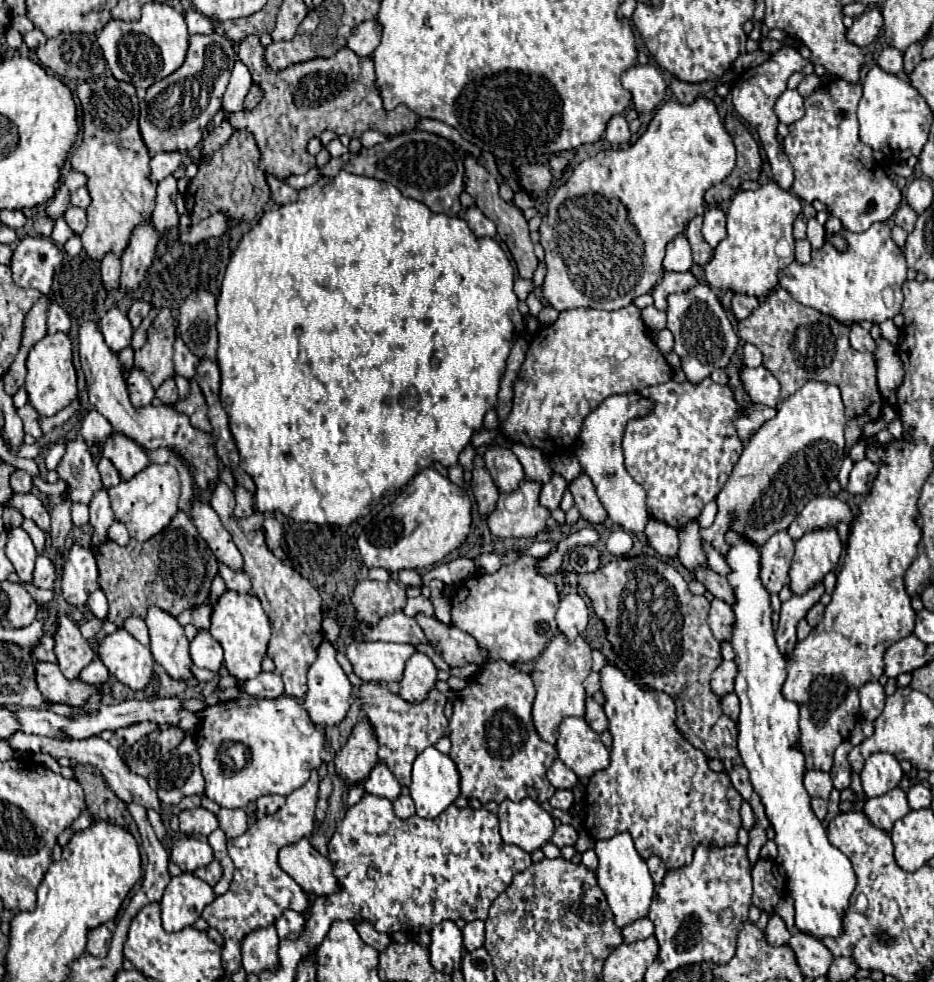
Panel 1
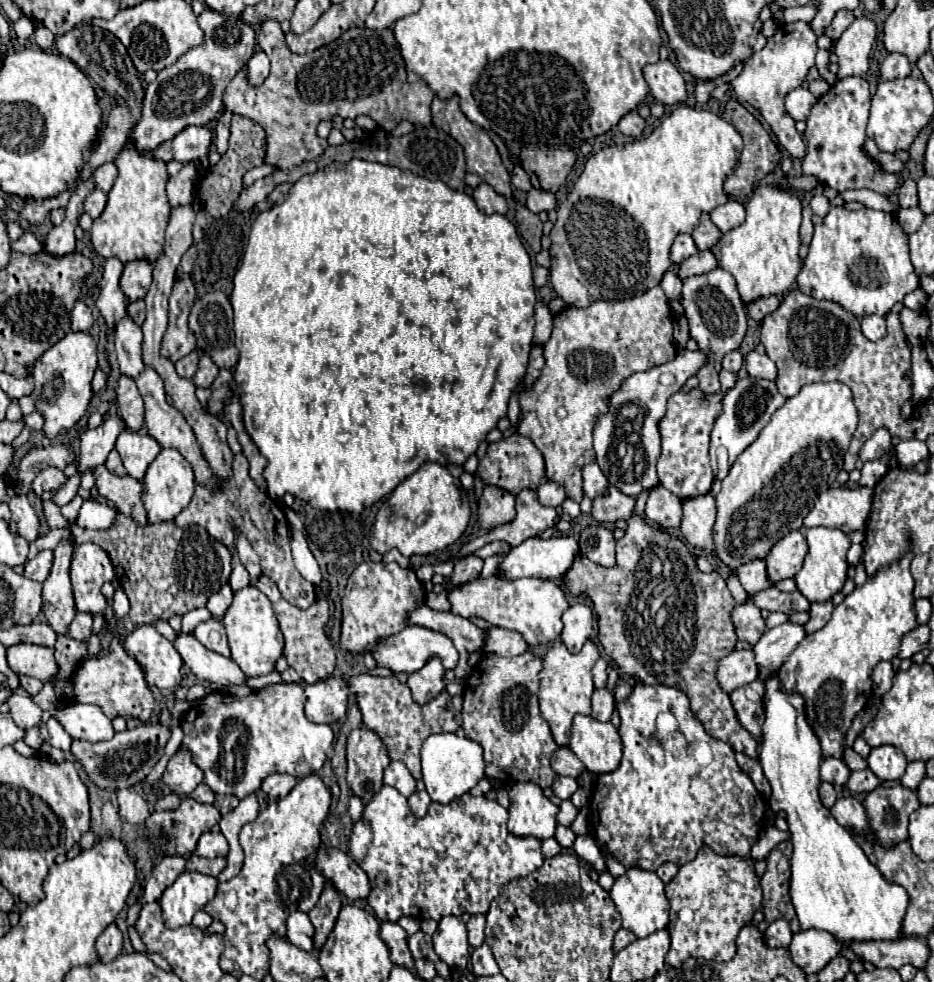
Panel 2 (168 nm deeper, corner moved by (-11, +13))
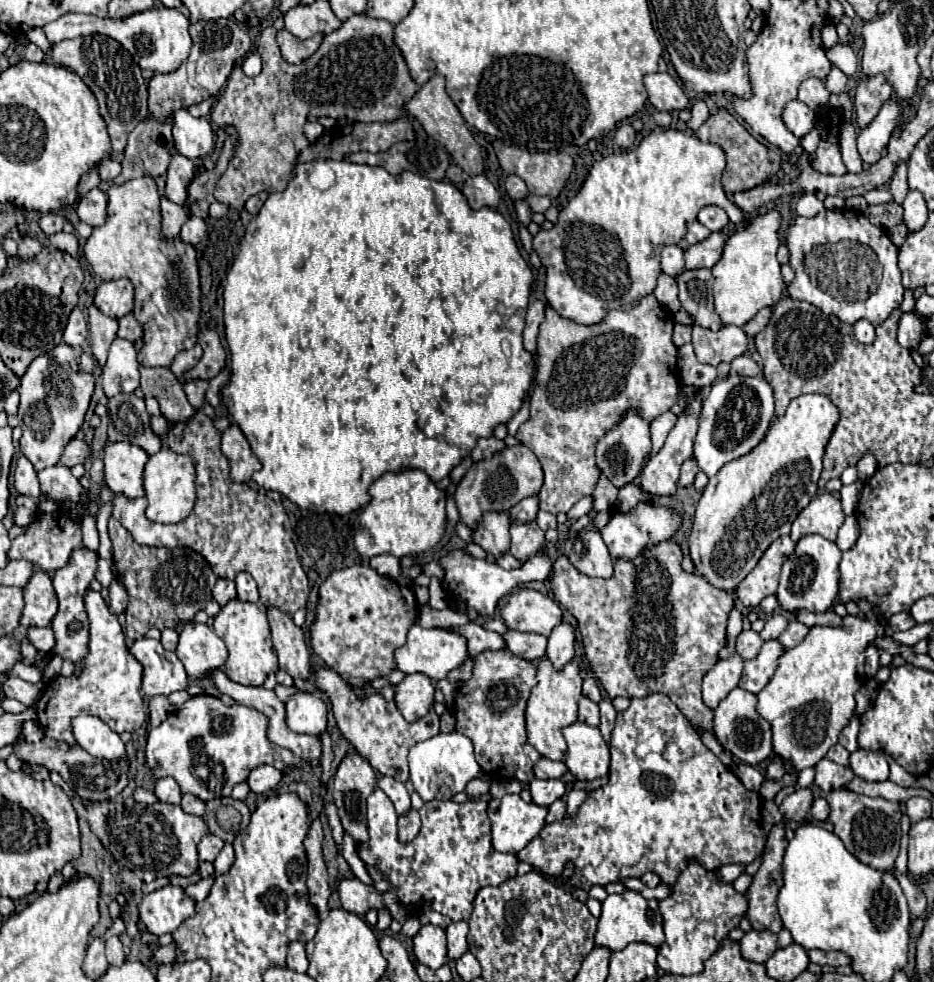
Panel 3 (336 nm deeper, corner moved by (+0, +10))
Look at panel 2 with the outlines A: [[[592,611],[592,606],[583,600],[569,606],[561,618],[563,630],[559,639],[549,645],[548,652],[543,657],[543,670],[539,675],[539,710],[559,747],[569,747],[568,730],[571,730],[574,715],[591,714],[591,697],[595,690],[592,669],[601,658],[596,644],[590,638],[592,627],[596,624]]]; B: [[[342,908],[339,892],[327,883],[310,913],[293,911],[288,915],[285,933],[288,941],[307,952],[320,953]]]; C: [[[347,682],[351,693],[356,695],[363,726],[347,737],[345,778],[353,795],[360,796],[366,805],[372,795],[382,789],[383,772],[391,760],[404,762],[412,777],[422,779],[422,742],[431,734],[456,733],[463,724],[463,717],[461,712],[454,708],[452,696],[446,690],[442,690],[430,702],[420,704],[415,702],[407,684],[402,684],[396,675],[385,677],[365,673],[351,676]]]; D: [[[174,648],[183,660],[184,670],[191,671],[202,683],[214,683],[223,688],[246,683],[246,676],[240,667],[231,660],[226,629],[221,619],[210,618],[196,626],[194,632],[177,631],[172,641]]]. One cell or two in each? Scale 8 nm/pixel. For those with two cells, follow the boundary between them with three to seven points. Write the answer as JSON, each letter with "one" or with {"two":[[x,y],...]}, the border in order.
{"A":{"two":[[589,636],[577,652],[570,651],[560,638]]},"B":{"two":[[308,913],[309,921],[314,930],[312,934],[314,952]]},"C":{"two":[[363,725],[373,729],[379,735],[385,745],[387,755],[391,759]]},"D":{"two":[[193,632],[209,649],[225,657],[230,657]]}}

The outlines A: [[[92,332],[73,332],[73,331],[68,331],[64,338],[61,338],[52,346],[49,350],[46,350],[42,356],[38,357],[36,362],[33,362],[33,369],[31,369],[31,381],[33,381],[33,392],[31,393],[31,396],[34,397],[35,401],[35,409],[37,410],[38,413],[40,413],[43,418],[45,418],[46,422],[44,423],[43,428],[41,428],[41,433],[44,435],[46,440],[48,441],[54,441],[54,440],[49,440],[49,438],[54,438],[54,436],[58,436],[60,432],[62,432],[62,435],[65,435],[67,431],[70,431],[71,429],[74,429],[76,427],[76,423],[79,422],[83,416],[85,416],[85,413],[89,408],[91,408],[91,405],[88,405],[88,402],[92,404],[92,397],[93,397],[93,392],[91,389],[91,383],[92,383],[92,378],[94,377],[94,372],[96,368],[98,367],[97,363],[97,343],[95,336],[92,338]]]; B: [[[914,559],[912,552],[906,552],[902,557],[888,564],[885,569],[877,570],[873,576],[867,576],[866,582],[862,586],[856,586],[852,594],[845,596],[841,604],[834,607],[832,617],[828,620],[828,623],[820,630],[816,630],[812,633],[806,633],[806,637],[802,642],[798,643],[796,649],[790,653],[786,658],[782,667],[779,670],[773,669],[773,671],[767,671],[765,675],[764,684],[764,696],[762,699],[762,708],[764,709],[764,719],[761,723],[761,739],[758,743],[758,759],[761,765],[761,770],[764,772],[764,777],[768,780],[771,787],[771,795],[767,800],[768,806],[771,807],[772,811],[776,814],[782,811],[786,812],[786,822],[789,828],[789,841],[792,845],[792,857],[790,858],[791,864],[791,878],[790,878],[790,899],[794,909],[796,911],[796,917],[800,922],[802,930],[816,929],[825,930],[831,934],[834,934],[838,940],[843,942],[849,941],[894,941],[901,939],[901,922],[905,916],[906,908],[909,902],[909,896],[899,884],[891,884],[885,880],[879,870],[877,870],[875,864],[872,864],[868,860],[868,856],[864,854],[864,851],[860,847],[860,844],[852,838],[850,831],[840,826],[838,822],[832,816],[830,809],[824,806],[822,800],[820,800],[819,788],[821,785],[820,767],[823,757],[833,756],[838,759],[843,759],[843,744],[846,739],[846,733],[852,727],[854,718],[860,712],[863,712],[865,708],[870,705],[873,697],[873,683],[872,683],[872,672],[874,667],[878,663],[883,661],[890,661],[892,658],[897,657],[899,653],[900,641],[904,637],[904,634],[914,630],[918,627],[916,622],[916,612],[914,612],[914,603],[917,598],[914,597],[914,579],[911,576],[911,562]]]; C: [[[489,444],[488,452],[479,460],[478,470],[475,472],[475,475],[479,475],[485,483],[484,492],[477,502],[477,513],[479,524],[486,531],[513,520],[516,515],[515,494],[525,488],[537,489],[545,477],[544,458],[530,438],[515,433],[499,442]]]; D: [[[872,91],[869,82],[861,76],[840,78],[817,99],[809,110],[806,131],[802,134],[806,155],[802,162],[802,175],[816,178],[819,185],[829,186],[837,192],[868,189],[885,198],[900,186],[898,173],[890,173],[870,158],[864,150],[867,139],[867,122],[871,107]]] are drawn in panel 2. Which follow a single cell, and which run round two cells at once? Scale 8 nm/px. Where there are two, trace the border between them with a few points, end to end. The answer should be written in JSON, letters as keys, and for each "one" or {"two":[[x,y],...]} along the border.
{"A":"one","B":{"two":[[779,670],[781,686],[803,698],[807,720],[818,739],[823,756]]},"C":{"two":[[485,484],[498,485],[514,494]]},"D":"one"}

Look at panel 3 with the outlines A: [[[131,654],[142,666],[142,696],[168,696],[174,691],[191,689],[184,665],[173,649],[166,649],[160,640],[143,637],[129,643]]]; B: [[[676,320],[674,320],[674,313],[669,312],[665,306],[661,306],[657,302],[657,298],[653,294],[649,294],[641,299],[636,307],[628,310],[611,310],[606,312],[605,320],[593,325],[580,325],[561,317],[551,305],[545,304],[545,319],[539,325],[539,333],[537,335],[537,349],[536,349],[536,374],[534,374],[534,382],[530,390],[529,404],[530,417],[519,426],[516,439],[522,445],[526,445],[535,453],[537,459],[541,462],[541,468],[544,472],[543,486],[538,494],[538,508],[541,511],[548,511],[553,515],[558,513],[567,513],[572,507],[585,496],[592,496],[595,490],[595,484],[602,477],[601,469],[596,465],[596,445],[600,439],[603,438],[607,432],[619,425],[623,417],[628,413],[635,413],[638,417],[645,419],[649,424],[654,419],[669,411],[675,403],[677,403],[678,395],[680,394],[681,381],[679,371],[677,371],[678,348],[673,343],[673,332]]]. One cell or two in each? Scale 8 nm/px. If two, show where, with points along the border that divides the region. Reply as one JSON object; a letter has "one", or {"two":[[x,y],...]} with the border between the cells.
{"A":"one","B":"one"}

